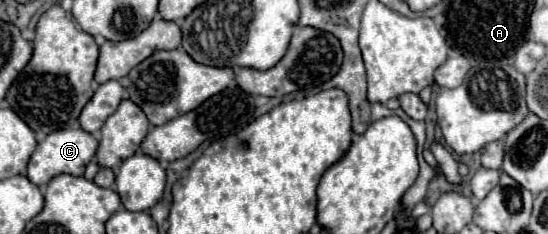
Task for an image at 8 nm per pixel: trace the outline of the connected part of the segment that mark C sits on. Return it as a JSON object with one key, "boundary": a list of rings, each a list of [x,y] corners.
{"boundary":[[[78,129],[78,131],[58,131],[58,133],[52,133],[52,135],[46,137],[46,141],[38,143],[36,151],[32,153],[30,163],[28,163],[28,179],[34,185],[44,187],[52,177],[56,177],[60,173],[84,175],[84,169],[92,161],[96,149],[98,149],[98,141],[90,133],[86,133],[82,129]]]}

